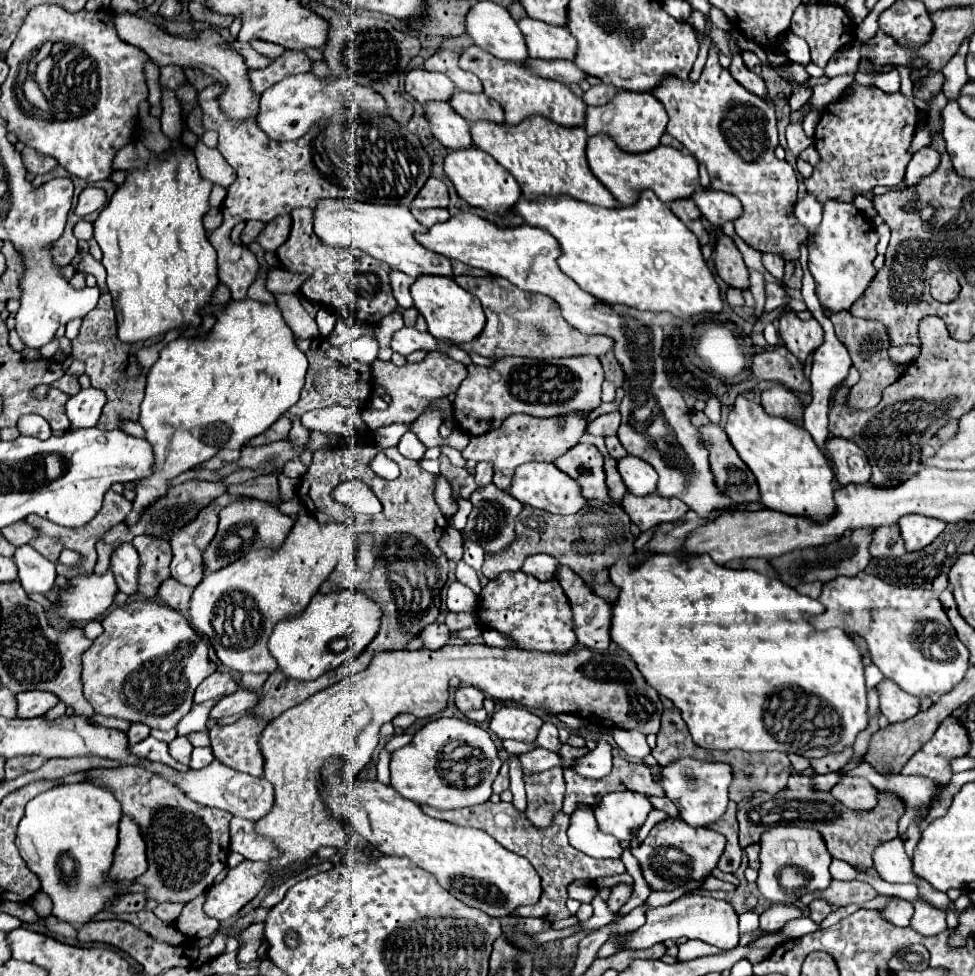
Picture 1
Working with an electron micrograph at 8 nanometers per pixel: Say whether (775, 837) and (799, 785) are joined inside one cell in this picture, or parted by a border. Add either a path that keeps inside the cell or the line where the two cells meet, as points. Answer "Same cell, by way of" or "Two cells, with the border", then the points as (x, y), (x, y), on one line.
Two cells, with the border (759, 843), (764, 832), (777, 825), (810, 827), (816, 829), (825, 838), (828, 852), (830, 852), (833, 858)

